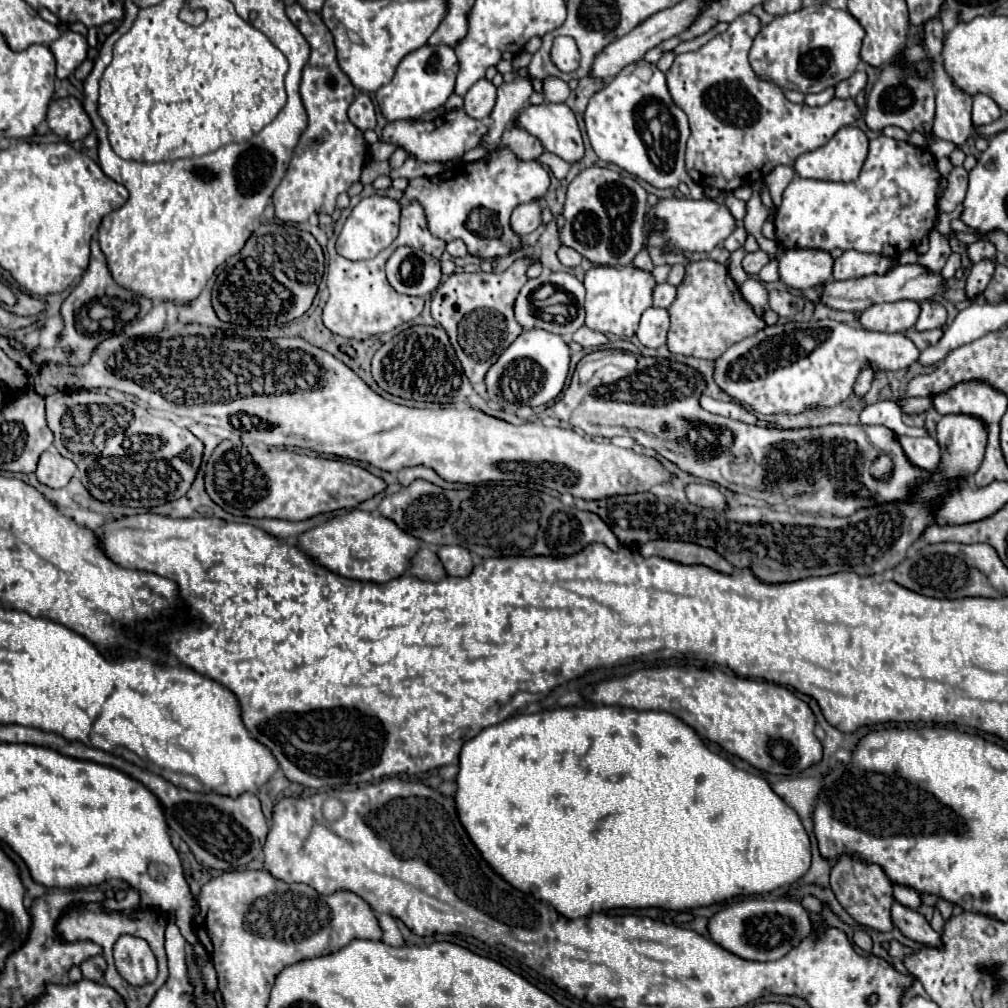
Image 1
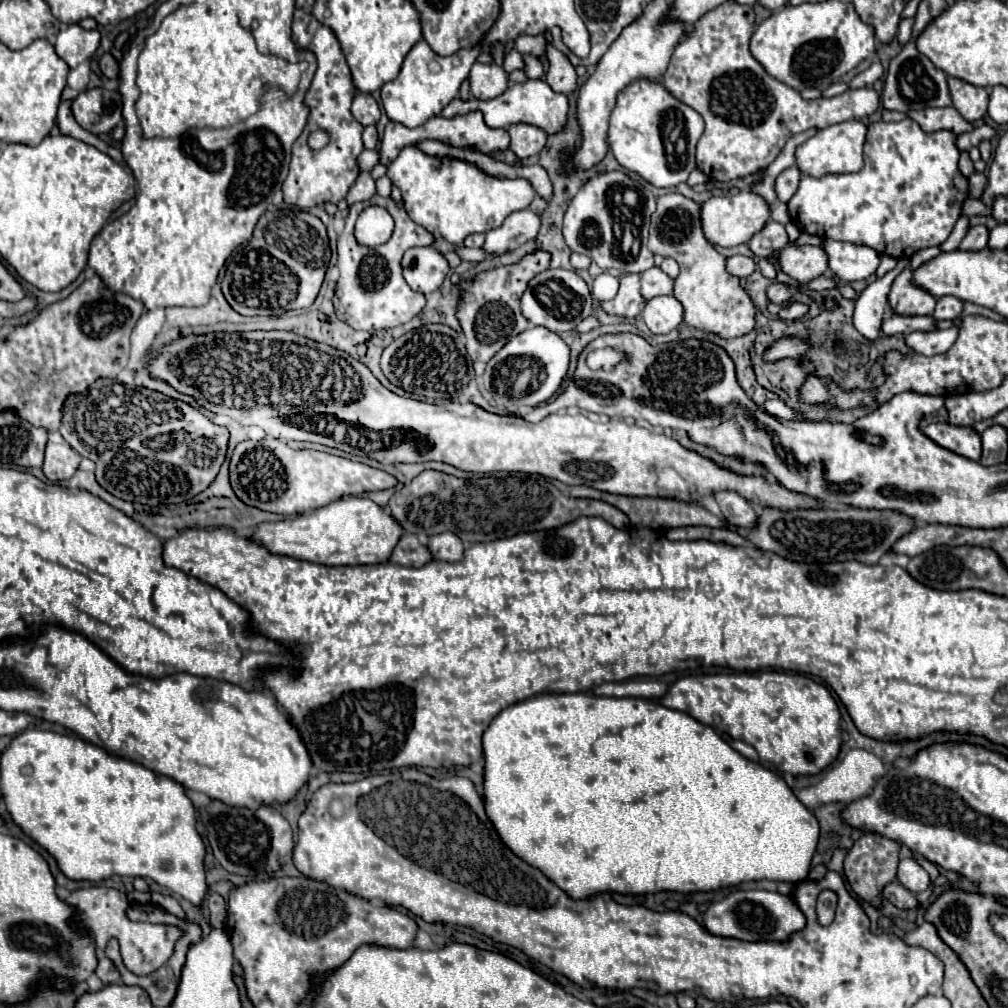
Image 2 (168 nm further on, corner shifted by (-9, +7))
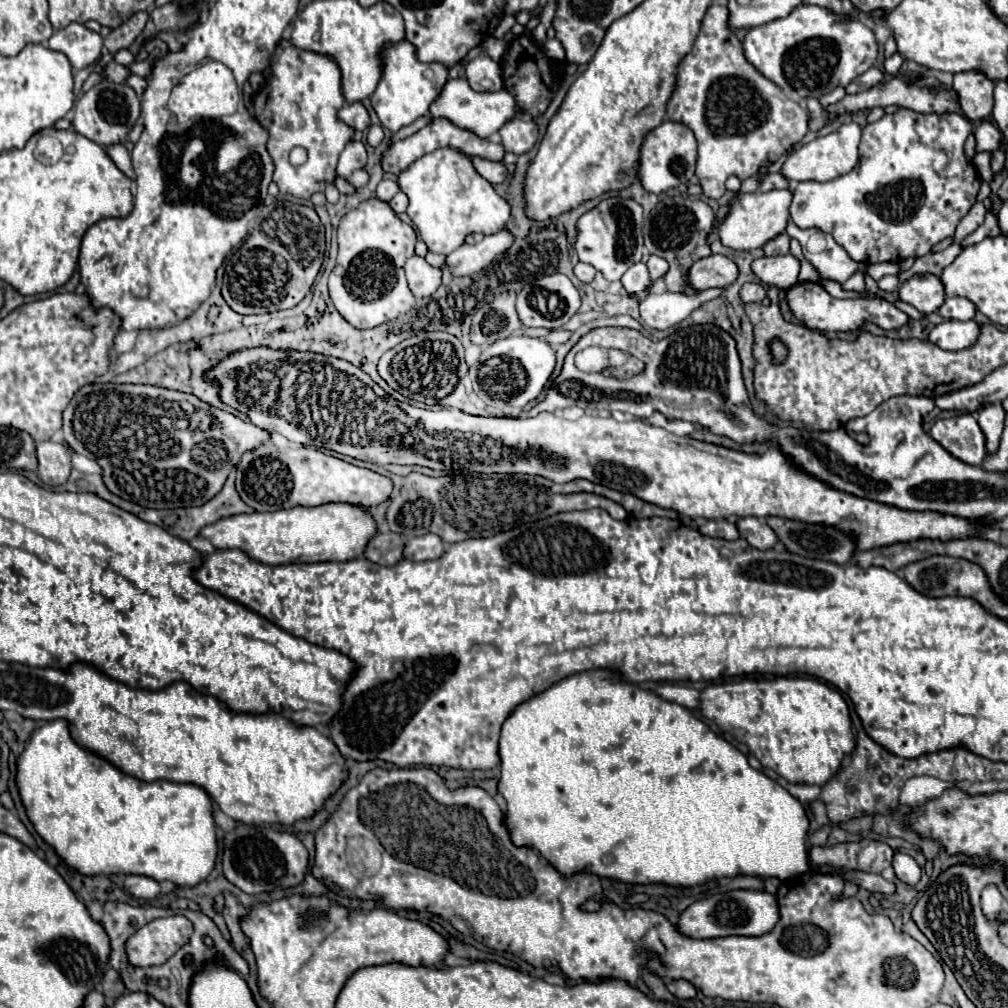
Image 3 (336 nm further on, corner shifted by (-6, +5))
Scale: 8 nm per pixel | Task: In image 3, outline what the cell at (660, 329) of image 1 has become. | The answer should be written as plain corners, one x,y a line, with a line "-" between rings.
710,288
698,292
695,296
679,292
663,292
663,294
651,292
641,302
641,320
649,328
667,330
685,320
699,304
721,296
722,292
721,288

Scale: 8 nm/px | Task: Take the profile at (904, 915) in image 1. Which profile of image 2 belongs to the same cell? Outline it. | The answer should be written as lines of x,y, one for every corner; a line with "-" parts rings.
892,882
884,888
884,898
890,900
900,910
916,910
918,908
916,896
910,890
906,890
904,886
900,886
898,882

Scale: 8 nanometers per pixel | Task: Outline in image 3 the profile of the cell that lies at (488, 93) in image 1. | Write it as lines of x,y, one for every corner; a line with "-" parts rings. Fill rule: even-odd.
477,56
465,66
465,76
471,84
473,90
477,92
497,92
503,88
503,76
501,76
501,66
491,60
489,56
-
489,80
491,86
485,88
483,82

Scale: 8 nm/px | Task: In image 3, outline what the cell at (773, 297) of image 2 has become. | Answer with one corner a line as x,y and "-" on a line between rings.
755,282
755,284
743,284
739,290
739,296
743,302
761,302
767,296
767,292
761,284

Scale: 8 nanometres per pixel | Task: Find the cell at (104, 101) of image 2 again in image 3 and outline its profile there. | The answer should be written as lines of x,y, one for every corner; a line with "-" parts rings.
99,82
93,86
89,92
85,92
75,108
73,108
73,128
77,134
101,144
101,146
111,146
125,142
129,130
135,126
137,118
141,114
141,102
135,90
127,84
115,84
115,82

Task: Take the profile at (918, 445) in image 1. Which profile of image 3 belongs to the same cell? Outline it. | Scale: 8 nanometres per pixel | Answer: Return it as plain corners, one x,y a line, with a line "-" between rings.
961,414
961,416
937,420
937,422
933,424
933,428
931,428
931,436
933,436
933,440
937,440
951,456
955,456
957,460
961,460
961,462
965,462
965,464
979,466
981,460
983,460
985,454
987,454
985,434
979,430
979,424
977,424
977,420
975,420
973,414

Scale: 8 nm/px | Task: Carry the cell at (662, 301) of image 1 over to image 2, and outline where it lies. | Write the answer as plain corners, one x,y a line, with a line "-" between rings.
660,268
646,270
642,274
642,294
644,298
656,298
656,296
668,296
674,290
674,278
670,278

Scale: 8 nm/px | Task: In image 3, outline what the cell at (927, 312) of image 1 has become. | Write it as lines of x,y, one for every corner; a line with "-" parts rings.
961,296
945,298
945,304
939,308
939,314
945,320
971,320
975,316
975,312
977,312
975,304

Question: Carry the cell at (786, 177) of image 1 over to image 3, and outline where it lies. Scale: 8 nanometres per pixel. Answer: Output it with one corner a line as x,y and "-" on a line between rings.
781,172
775,174
767,174
759,186
761,192
769,192
769,190
779,190
779,188
787,188
789,180
785,180
785,176
781,176

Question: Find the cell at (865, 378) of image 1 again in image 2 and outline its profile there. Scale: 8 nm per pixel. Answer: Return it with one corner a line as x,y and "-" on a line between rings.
898,260
898,266
892,272
884,274
882,278
876,278
872,284
868,284
866,290
856,300
854,326
870,342
878,340
882,320
884,320
884,316
888,312
888,290
892,286
892,280
908,264
910,264
908,260

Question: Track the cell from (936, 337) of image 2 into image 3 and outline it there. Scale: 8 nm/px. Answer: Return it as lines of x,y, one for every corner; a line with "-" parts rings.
945,320
935,326
929,334
929,340
943,350
965,350
971,348
979,338
981,326
975,320
959,322
959,320

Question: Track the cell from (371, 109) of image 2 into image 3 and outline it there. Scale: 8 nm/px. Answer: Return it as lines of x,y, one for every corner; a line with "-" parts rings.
361,102
343,106
339,110
337,118
341,122
345,122
347,126
351,126
353,130
367,130
369,128
369,114
367,114
367,110
365,110
365,106

